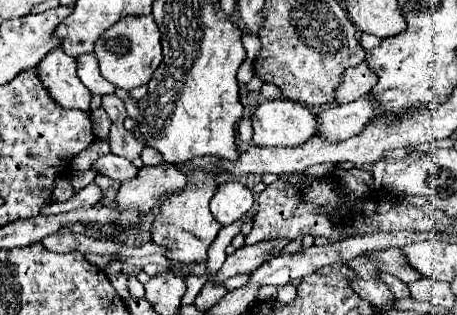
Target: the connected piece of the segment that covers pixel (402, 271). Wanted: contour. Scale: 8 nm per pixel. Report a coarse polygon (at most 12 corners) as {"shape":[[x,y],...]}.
{"shape":[[398,247],[368,253],[382,261],[384,273],[404,283],[414,283],[422,275],[408,263]]}

